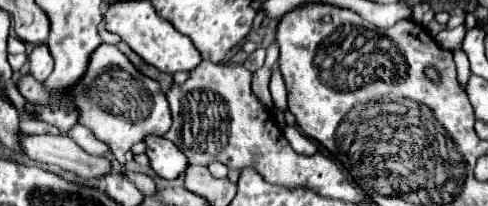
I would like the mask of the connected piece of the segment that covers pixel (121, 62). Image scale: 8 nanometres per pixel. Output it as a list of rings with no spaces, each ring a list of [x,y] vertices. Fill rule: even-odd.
[[[101,44],[101,48],[89,56],[87,70],[83,78],[69,88],[69,96],[73,96],[73,106],[79,112],[79,124],[87,126],[101,142],[108,144],[122,166],[126,164],[125,153],[133,145],[153,136],[155,130],[163,136],[171,128],[169,104],[159,82],[141,74],[117,46]]]

